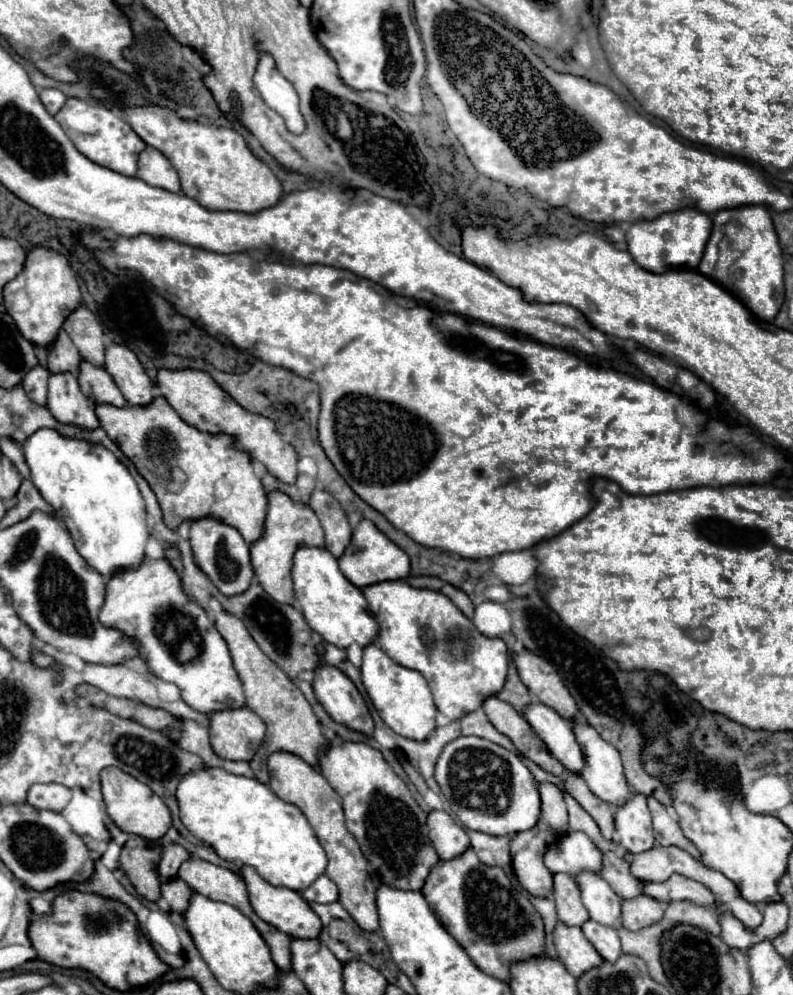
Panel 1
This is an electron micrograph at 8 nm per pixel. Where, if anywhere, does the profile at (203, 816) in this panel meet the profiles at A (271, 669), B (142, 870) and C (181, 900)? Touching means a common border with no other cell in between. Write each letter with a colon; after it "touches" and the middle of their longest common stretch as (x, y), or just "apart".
A: touches (260, 781)
B: apart
C: apart

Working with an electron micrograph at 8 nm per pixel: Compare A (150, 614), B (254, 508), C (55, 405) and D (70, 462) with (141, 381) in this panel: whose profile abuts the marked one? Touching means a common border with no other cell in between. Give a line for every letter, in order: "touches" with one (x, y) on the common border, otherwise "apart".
A: apart
B: touches (142, 406)
C: apart
D: apart

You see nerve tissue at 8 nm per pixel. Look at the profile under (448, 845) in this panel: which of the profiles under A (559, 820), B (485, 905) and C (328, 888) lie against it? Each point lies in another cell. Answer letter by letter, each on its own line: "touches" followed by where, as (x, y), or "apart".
A: apart
B: touches (454, 857)
C: apart

